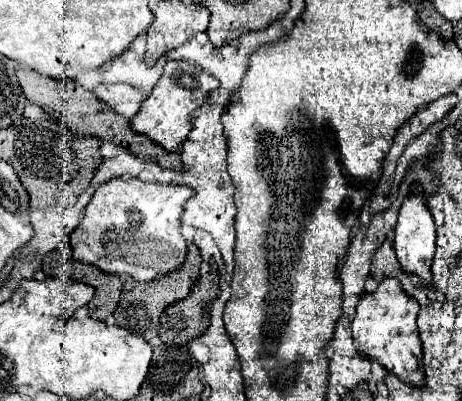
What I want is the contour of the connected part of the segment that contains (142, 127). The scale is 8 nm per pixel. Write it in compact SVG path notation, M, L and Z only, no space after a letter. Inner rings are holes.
M167 60L165 70L151 90L151 94L143 100L141 110L131 118L131 128L139 134L149 136L153 142L163 146L165 150L177 150L177 146L185 140L191 130L191 112L205 104L207 96L219 86L219 82L211 74L203 74L199 66L189 64L185 60Z

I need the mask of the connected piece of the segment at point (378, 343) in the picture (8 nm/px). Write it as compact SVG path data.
M385 276L375 292L363 292L359 296L357 314L353 320L353 340L355 348L363 356L375 358L389 372L397 374L401 380L409 384L421 384L425 378L423 372L423 350L417 332L417 314L419 304L413 300L397 278Z

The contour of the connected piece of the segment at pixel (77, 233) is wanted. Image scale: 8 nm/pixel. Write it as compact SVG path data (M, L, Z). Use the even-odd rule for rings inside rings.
M111 178L93 192L81 224L71 232L71 244L95 242L95 236L101 236L101 246L99 250L87 248L87 256L79 256L79 246L73 246L73 254L79 262L95 264L107 274L125 274L139 282L167 274L179 268L187 254L187 242L179 232L179 218L191 196L193 190L187 186L145 184L139 178ZM119 218L131 218L131 222L121 222Z

